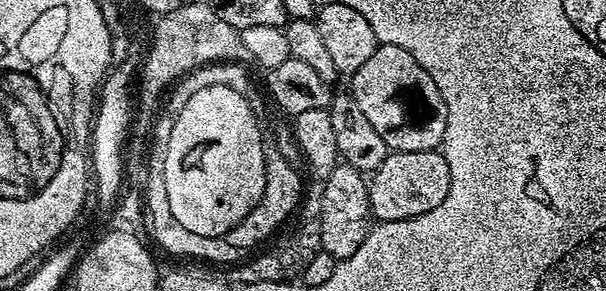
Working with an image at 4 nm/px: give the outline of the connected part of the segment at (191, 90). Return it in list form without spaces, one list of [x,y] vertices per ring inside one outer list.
[[[221,61],[218,64],[208,64],[196,68],[194,71],[185,75],[183,79],[173,84],[167,93],[161,113],[157,115],[160,124],[158,124],[158,128],[156,128],[156,146],[154,146],[154,156],[152,156],[152,164],[150,164],[150,205],[145,208],[145,211],[148,216],[156,216],[155,224],[158,224],[158,222],[162,220],[162,224],[168,224],[166,228],[174,228],[174,230],[178,228],[178,230],[180,230],[178,236],[182,236],[182,240],[188,240],[188,244],[192,244],[192,231],[186,230],[181,223],[178,223],[176,219],[170,217],[170,212],[168,212],[170,202],[166,202],[166,192],[164,192],[166,149],[170,142],[170,133],[174,128],[177,114],[186,106],[186,102],[189,101],[189,98],[199,92],[199,90],[205,89],[206,86],[230,86],[232,90],[238,94],[242,94],[242,96],[247,99],[248,105],[251,106],[252,113],[255,115],[255,120],[257,121],[262,118],[262,109],[268,106],[267,99],[263,91],[261,89],[260,91],[258,90],[244,67],[246,66],[240,62]]]

